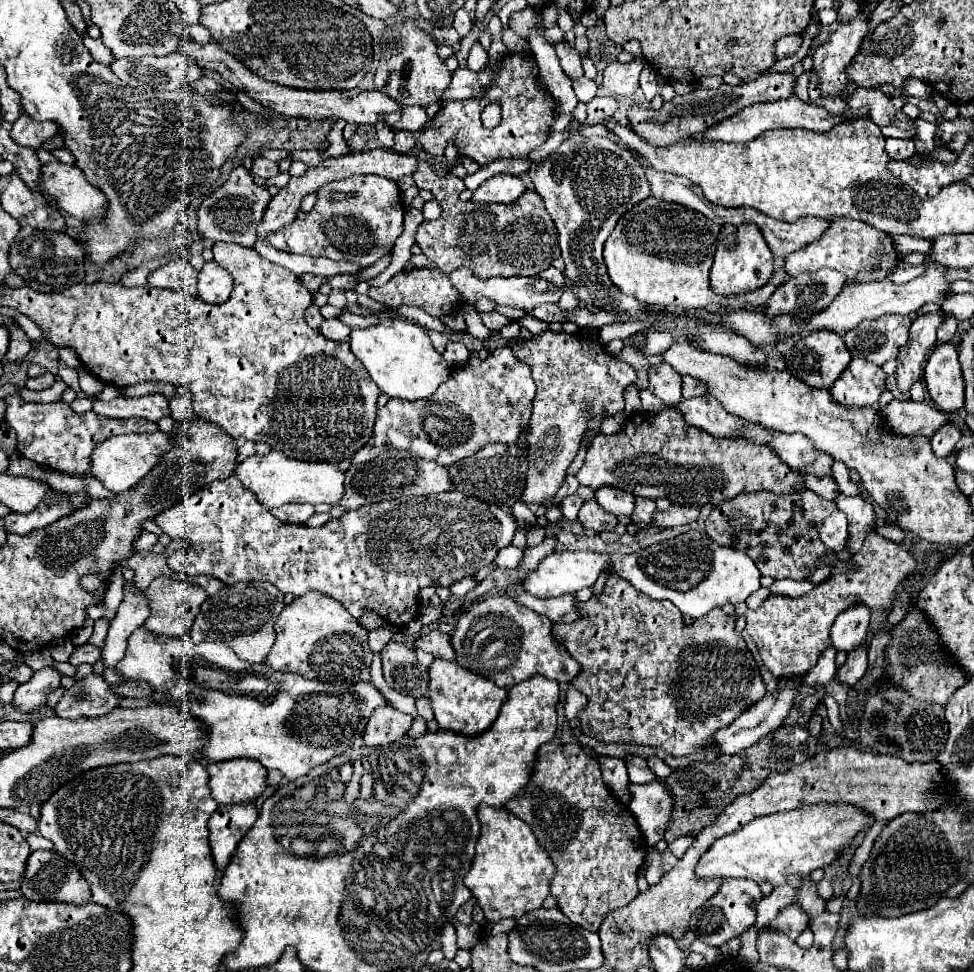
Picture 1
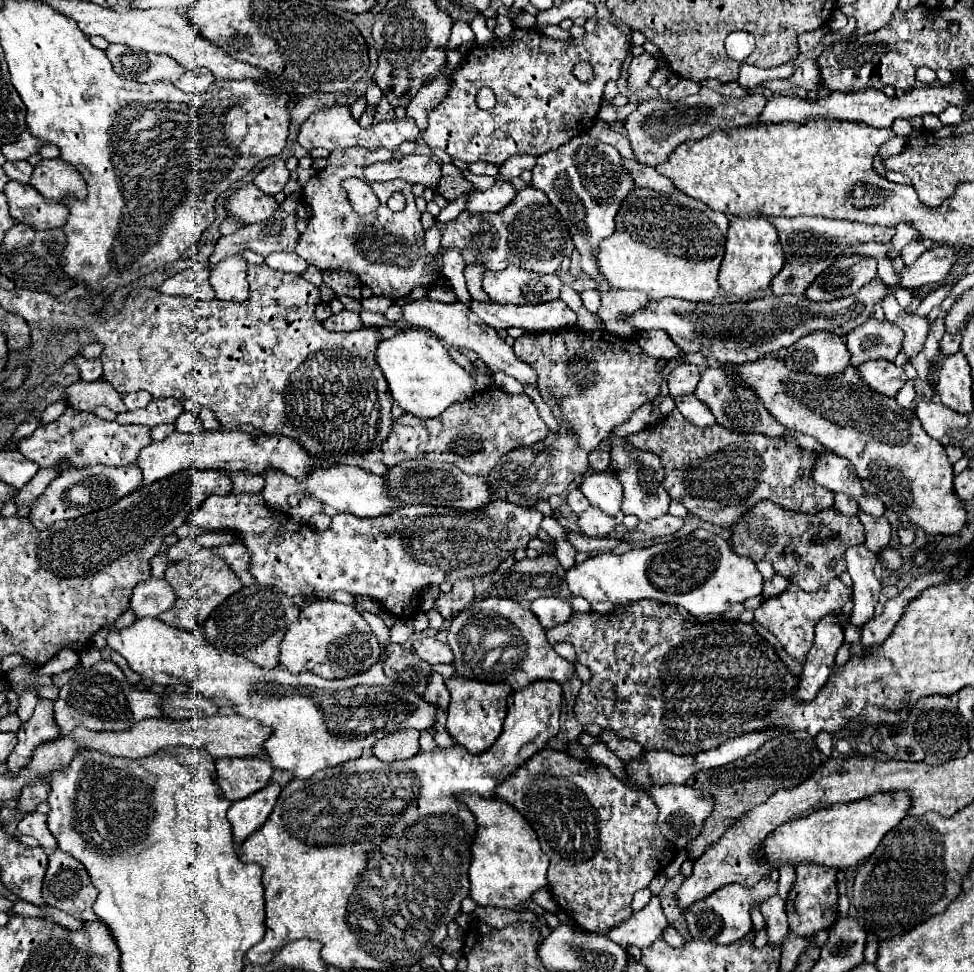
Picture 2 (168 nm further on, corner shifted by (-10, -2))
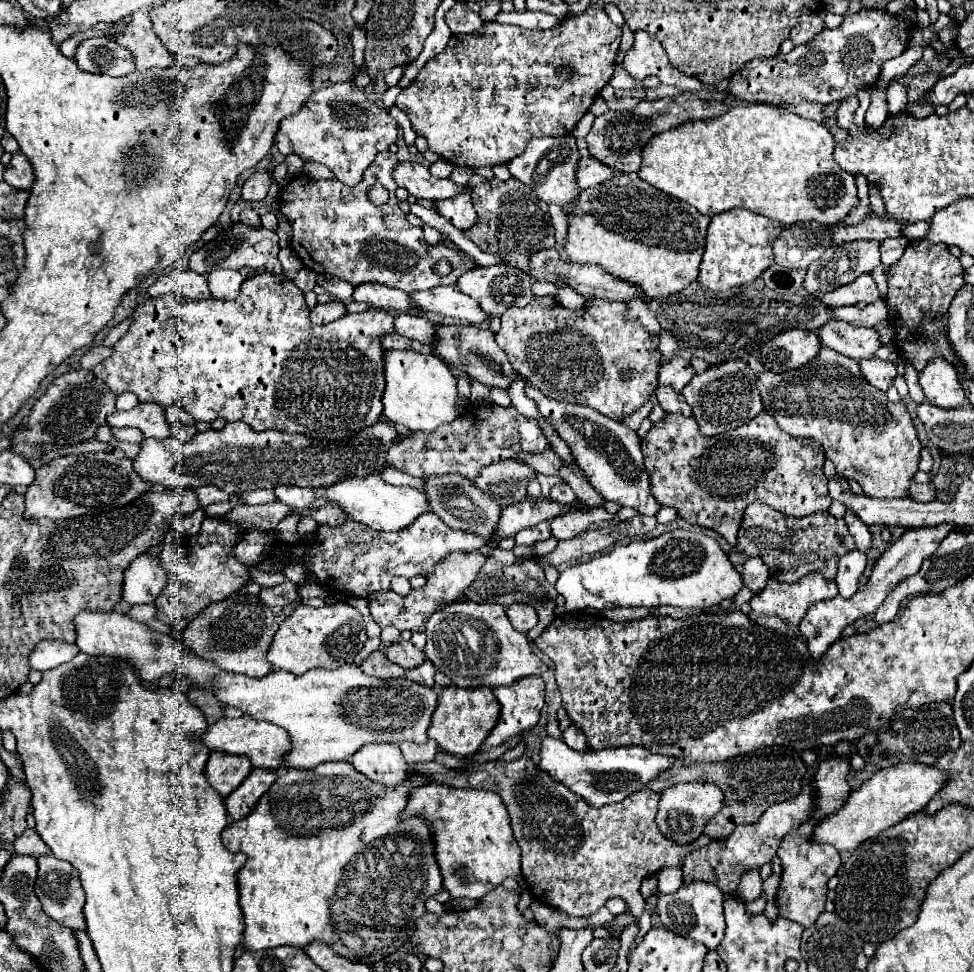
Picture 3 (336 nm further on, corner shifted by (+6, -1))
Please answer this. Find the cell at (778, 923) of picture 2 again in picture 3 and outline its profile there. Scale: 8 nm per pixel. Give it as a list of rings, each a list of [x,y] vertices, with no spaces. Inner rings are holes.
[[[758,870],[746,872],[738,884],[736,896],[744,902],[754,902],[760,898],[760,894],[762,894],[762,878],[760,878]]]

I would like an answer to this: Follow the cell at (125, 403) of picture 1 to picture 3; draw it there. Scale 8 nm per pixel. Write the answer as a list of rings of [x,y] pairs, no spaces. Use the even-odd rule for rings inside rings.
[[[140,402],[128,412],[114,412],[106,418],[106,422],[114,428],[134,426],[142,430],[146,438],[168,438],[172,434],[164,408],[154,402]]]

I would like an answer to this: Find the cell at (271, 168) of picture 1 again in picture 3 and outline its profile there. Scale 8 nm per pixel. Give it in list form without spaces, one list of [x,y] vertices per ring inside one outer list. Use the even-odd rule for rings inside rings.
[[[256,170],[242,186],[242,198],[248,202],[260,202],[266,198],[270,188],[270,174],[268,170]]]

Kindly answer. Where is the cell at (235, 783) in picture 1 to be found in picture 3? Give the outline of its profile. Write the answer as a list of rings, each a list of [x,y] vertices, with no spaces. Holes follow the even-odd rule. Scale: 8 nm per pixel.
[[[212,750],[206,764],[206,780],[222,798],[226,798],[248,778],[250,770],[252,764],[246,756]]]

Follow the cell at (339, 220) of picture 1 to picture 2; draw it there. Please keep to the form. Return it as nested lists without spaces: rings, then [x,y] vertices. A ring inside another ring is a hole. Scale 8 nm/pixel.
[[[350,147],[350,149],[332,151],[330,157],[328,157],[328,165],[322,171],[314,173],[314,177],[310,177],[310,181],[302,189],[302,199],[310,207],[312,219],[308,219],[308,227],[306,227],[306,231],[298,239],[296,253],[304,261],[308,261],[310,265],[318,267],[320,271],[348,271],[348,273],[358,275],[358,279],[364,285],[368,285],[374,295],[396,295],[396,297],[404,297],[404,295],[410,295],[416,287],[428,289],[436,281],[436,255],[428,253],[426,247],[424,247],[424,229],[420,225],[420,211],[418,211],[416,203],[414,203],[412,185],[406,183],[406,181],[402,181],[402,179],[386,181],[386,183],[370,181],[368,185],[374,189],[376,197],[380,199],[378,209],[374,213],[370,213],[370,215],[358,215],[350,207],[348,197],[346,197],[346,193],[344,193],[344,189],[340,185],[342,179],[348,179],[348,177],[358,177],[358,179],[366,181],[364,175],[362,175],[362,171],[364,171],[366,165],[374,165],[378,161],[392,161],[392,159],[394,159],[394,153],[388,151],[388,149],[360,151],[360,147]],[[394,191],[402,191],[406,195],[406,209],[400,211],[400,213],[390,211],[388,205],[386,205],[386,199]]]

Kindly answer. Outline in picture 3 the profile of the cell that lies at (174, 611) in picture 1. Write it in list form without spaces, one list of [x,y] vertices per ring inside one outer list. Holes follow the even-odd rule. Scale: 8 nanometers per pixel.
[[[204,518],[200,532],[190,538],[192,544],[192,566],[184,570],[168,570],[168,580],[162,594],[156,600],[156,618],[162,624],[174,624],[176,620],[192,618],[200,614],[212,602],[220,602],[228,598],[232,592],[240,590],[248,584],[248,566],[240,564],[234,554],[232,546],[240,540],[240,528],[232,526],[218,518]]]

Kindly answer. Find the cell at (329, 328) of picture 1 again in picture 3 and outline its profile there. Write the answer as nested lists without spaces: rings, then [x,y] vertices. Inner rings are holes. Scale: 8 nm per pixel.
[[[340,300],[328,302],[328,304],[318,304],[316,308],[310,310],[310,322],[312,324],[328,324],[346,314],[346,304]]]

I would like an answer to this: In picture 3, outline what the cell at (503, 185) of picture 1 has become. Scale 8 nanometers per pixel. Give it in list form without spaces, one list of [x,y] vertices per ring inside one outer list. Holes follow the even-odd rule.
[[[466,188],[456,198],[446,198],[438,202],[438,214],[442,214],[452,226],[468,230],[476,224],[476,210],[472,206],[472,188]]]

